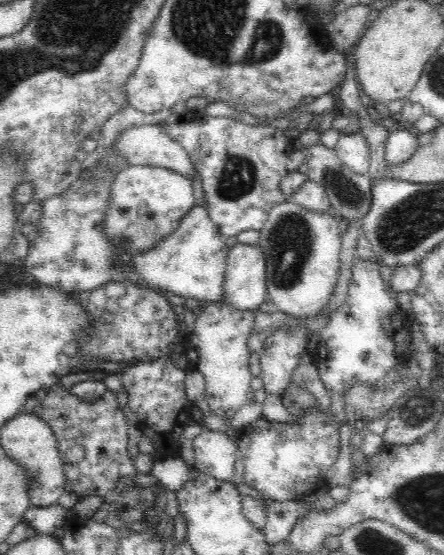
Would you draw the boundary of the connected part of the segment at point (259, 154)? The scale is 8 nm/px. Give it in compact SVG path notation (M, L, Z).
M192 111L173 113L160 126L171 140L187 151L201 178L203 204L221 236L235 236L243 230L260 231L269 210L290 199L279 189L285 175L284 158L292 152L283 131L271 125L251 126L231 117L207 117Z

